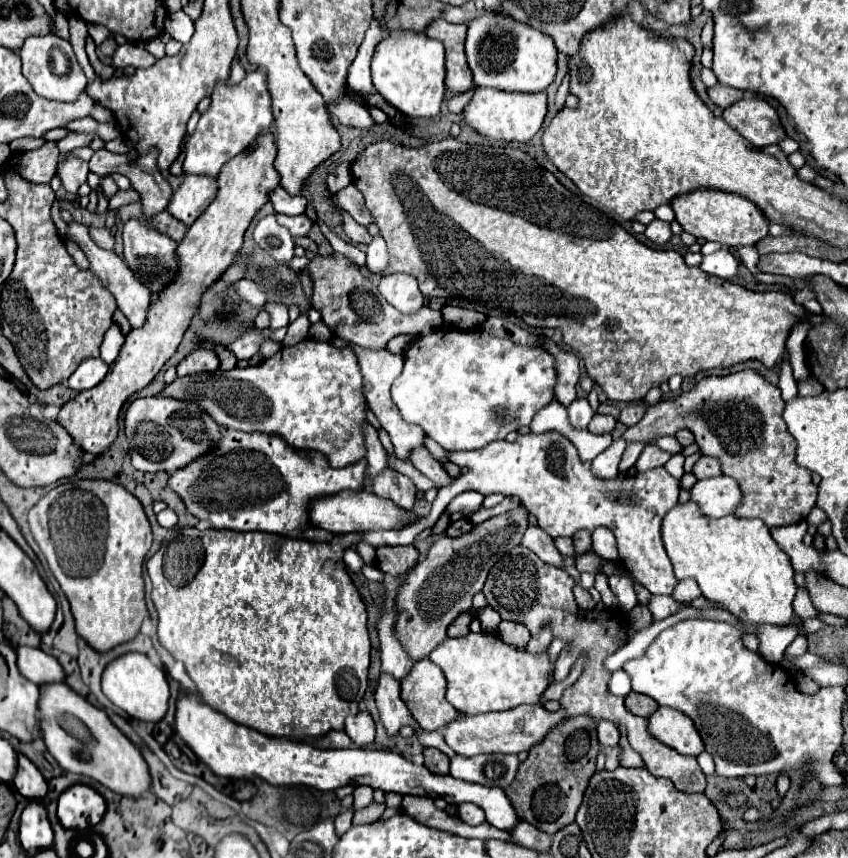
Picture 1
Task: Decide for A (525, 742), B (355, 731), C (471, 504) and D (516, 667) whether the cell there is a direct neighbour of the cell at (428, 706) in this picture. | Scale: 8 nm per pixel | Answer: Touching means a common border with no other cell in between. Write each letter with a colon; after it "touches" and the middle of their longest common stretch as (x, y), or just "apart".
A: touches (450, 722)
B: apart
C: apart
D: touches (446, 684)

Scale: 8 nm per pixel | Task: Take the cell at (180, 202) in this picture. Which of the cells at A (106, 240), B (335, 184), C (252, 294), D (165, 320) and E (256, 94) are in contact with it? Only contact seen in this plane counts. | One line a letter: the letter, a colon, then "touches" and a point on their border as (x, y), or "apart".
A: apart
B: apart
C: apart
D: touches (208, 204)
E: touches (200, 174)

